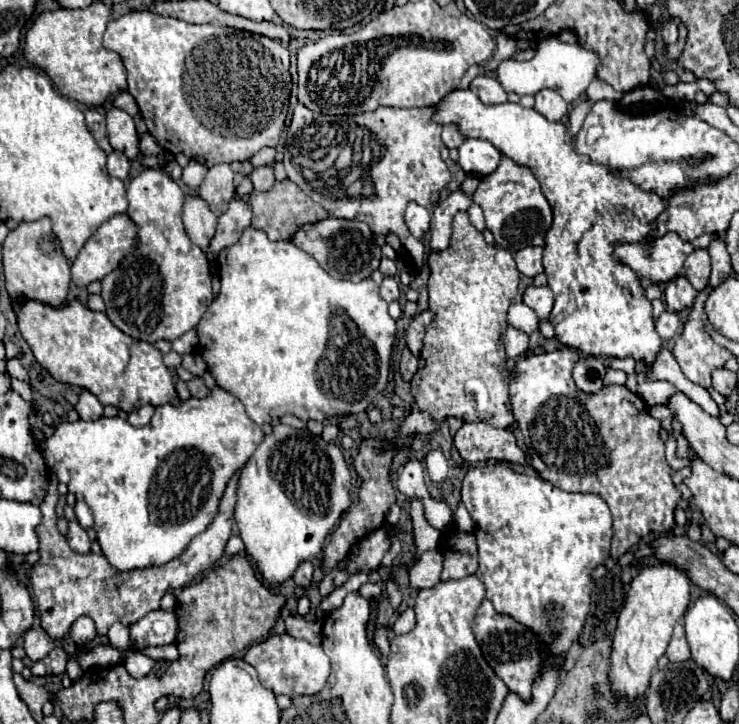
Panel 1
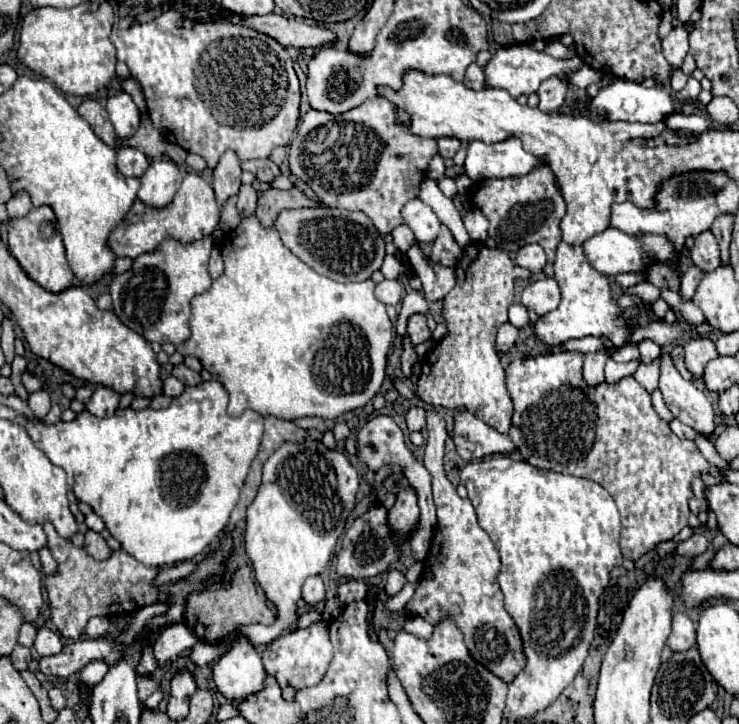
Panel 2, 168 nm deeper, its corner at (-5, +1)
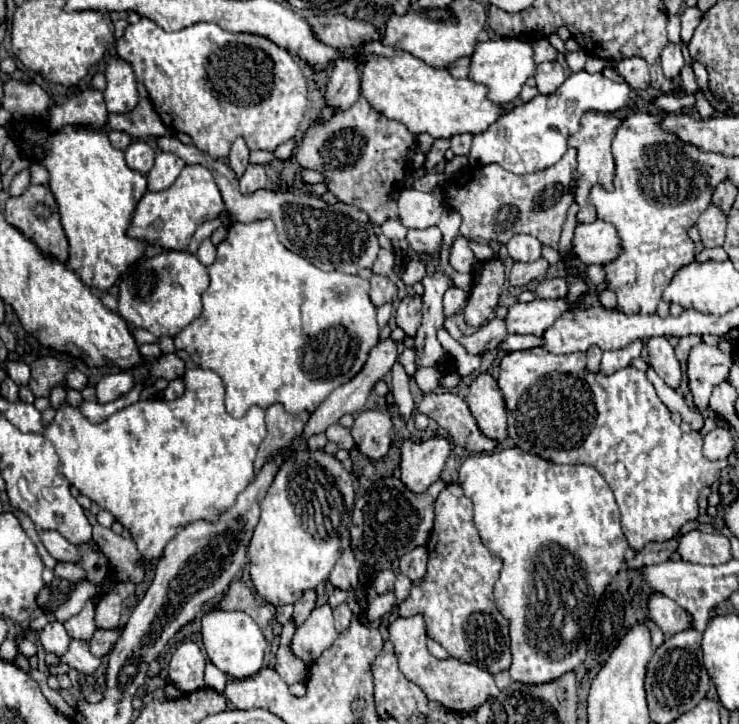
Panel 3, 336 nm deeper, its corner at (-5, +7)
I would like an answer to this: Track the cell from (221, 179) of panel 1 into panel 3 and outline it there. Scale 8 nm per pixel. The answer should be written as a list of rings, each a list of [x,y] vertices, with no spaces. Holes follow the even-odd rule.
[[[237,138],[231,146],[231,152],[229,152],[229,166],[235,170],[237,176],[241,176],[245,172],[245,168],[249,166],[249,160],[247,160],[247,144],[243,138]]]

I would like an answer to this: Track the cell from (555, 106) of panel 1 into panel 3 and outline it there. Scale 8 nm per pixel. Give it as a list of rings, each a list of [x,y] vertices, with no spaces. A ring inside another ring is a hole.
[[[553,60],[553,62],[541,62],[537,66],[535,78],[537,78],[537,90],[541,94],[549,94],[549,92],[555,92],[563,84],[565,72],[563,72],[561,62],[557,62],[557,60]]]

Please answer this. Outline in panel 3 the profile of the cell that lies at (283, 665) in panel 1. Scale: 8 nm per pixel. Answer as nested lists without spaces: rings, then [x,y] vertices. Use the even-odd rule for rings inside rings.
[[[329,604],[315,606],[311,616],[293,636],[293,652],[307,664],[315,662],[323,650],[327,650],[337,638],[333,626],[333,612]]]

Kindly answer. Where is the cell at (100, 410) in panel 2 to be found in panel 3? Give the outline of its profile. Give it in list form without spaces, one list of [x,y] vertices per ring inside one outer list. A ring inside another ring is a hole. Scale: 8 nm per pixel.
[[[117,372],[117,374],[109,374],[105,376],[99,384],[97,384],[97,400],[99,404],[107,404],[113,402],[117,398],[121,398],[123,394],[127,394],[135,384],[135,378],[131,372]]]

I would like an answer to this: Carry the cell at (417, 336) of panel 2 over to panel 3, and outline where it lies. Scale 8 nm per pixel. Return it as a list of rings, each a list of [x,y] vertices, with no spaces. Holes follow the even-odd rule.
[[[405,296],[395,312],[397,326],[405,330],[405,334],[415,336],[419,324],[421,324],[421,296]]]

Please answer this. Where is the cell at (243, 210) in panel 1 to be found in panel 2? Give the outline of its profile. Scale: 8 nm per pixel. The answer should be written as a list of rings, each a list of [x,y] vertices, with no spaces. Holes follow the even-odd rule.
[[[243,184],[239,194],[237,194],[237,204],[235,204],[239,214],[243,218],[255,214],[255,204],[257,204],[257,192],[255,192],[255,188],[251,184]]]

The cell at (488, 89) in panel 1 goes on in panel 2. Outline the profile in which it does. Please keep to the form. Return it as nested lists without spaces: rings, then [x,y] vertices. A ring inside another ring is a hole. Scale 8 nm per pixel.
[[[477,64],[469,66],[463,84],[469,86],[469,88],[473,88],[473,90],[485,90],[487,84],[485,84],[485,72],[483,72],[483,68],[479,68]]]

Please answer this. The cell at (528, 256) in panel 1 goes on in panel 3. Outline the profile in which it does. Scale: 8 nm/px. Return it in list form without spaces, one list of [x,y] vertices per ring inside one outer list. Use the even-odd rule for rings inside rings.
[[[517,234],[507,242],[507,254],[517,262],[533,262],[541,258],[541,242],[533,236]]]

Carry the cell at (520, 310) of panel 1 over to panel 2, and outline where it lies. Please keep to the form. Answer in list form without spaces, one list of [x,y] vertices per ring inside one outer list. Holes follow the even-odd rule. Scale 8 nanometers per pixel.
[[[513,304],[509,308],[509,322],[515,326],[515,328],[527,328],[531,324],[529,320],[529,312],[523,304]]]

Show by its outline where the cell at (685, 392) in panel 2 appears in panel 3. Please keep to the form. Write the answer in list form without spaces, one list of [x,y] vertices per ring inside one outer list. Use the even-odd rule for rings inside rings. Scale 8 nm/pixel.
[[[665,336],[647,338],[645,344],[649,350],[649,364],[665,380],[667,386],[677,388],[681,382],[681,368],[679,368],[679,362],[675,358],[673,346],[667,342]]]

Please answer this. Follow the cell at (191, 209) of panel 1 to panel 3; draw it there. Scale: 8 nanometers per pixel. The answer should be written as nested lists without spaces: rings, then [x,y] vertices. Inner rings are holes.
[[[201,164],[185,166],[167,190],[147,192],[141,198],[129,226],[129,236],[147,240],[149,244],[157,244],[167,250],[185,250],[197,226],[217,218],[223,210],[225,202],[221,200],[221,192],[215,184],[213,174]]]

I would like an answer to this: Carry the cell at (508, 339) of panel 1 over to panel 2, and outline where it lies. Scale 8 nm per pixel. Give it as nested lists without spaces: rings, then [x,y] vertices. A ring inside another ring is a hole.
[[[505,322],[505,324],[499,328],[499,332],[497,332],[499,352],[509,352],[509,350],[515,346],[517,338],[519,338],[519,330],[517,330],[513,324]]]

